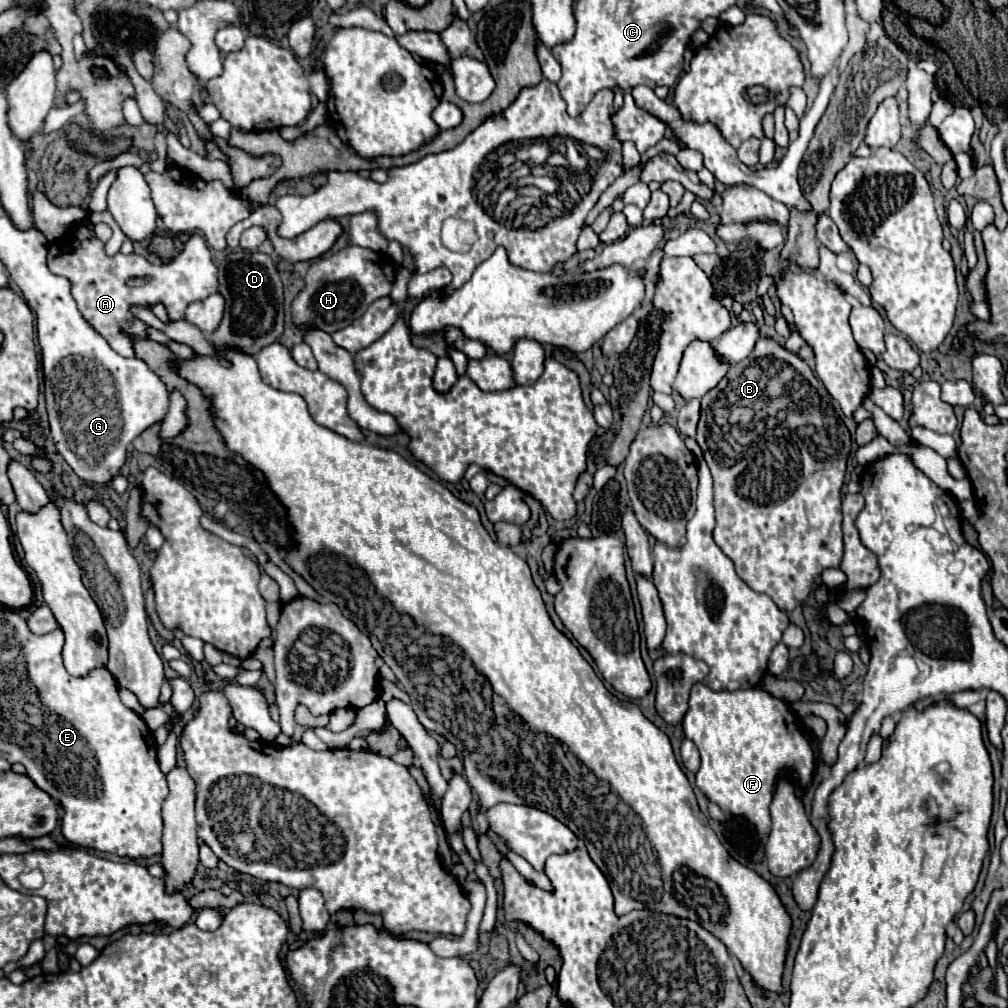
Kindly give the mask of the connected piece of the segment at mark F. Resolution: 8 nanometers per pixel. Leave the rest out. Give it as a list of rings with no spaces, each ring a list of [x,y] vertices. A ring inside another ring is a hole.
[[[695,684],[691,688],[689,710],[683,718],[683,730],[701,754],[701,768],[697,772],[699,790],[719,804],[721,810],[745,816],[755,824],[759,834],[769,834],[769,804],[779,774],[795,776],[801,786],[811,780],[815,756],[807,736],[799,728],[799,718],[795,718],[783,700],[773,698],[761,688],[715,692],[705,684]]]

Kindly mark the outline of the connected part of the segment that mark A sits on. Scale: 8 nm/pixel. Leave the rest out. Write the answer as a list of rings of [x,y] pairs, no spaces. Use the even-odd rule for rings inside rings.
[[[85,222],[81,224],[81,228],[71,230],[71,234],[67,232],[61,240],[49,244],[47,264],[53,274],[65,276],[71,282],[71,294],[83,318],[109,342],[109,346],[115,352],[127,358],[133,356],[133,342],[129,336],[121,334],[121,330],[127,330],[133,336],[145,336],[147,330],[147,326],[141,320],[131,316],[129,312],[131,304],[149,306],[155,302],[163,302],[171,320],[183,320],[189,302],[203,300],[205,296],[217,292],[217,268],[211,262],[209,246],[197,232],[191,234],[191,238],[185,242],[183,252],[177,254],[169,264],[151,266],[139,254],[107,256],[103,250],[103,242],[97,240],[93,234],[93,224]],[[145,274],[151,276],[151,282],[147,282],[145,286],[125,284],[129,276]]]

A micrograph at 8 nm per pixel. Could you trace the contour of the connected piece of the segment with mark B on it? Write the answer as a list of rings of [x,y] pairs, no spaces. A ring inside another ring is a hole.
[[[759,338],[753,352],[733,364],[725,378],[717,384],[717,388],[709,390],[701,398],[701,420],[697,428],[697,444],[703,450],[705,462],[709,464],[711,476],[713,476],[713,506],[715,506],[715,530],[713,538],[717,546],[723,550],[727,558],[733,560],[735,570],[739,578],[749,584],[755,592],[767,594],[781,610],[793,610],[797,604],[801,604],[815,582],[815,578],[821,574],[823,568],[837,568],[843,556],[843,534],[841,534],[841,488],[843,488],[843,478],[845,478],[845,468],[847,468],[847,456],[851,450],[851,436],[841,418],[835,414],[833,406],[829,406],[831,396],[825,390],[823,382],[811,372],[811,368],[793,352],[787,352],[781,344],[777,344],[771,338]],[[837,458],[837,464],[831,466],[831,460]]]

